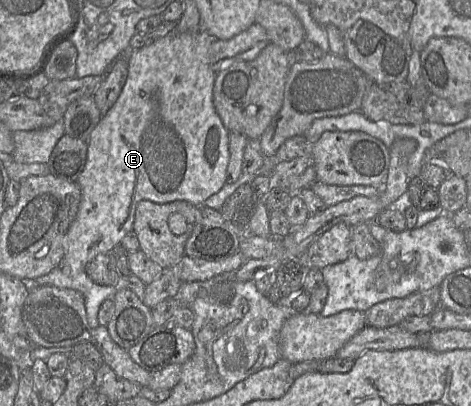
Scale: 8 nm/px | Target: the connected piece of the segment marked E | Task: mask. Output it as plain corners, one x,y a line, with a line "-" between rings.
177,32
169,33
153,43
139,49
128,49
127,56
128,75
126,82
114,105
101,116
99,122
88,137
87,157
84,168
78,176
76,183
81,190
81,200
77,215
71,223
65,238
65,254
60,264
62,271
67,275
76,275
85,271
85,266
98,254
109,254
114,247
121,244
124,236
133,230
134,216
137,203
149,200
158,204
170,203
176,200
187,201
195,206
204,206
204,202
211,195
217,193
226,184
226,170
229,162
229,130
223,125
213,104
213,86
216,77
209,64
208,49
216,38
207,32

